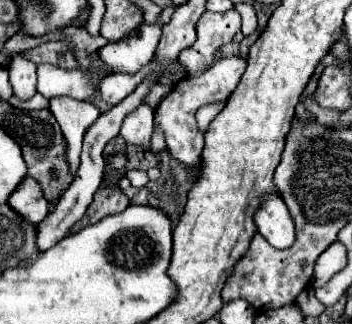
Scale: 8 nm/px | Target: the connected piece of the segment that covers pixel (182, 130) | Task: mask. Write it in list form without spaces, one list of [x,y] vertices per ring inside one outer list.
[[[239,56],[233,58],[223,58],[219,62],[215,62],[211,68],[207,68],[201,76],[187,76],[181,82],[177,82],[173,86],[173,90],[169,92],[169,96],[159,104],[157,112],[155,112],[155,126],[161,126],[165,132],[165,142],[169,148],[169,154],[183,162],[185,166],[193,166],[201,160],[201,150],[203,150],[203,134],[197,128],[195,122],[195,112],[205,106],[205,104],[213,104],[213,102],[223,102],[231,96],[231,92],[235,90],[235,86],[239,84],[243,72],[245,72],[245,60]]]

